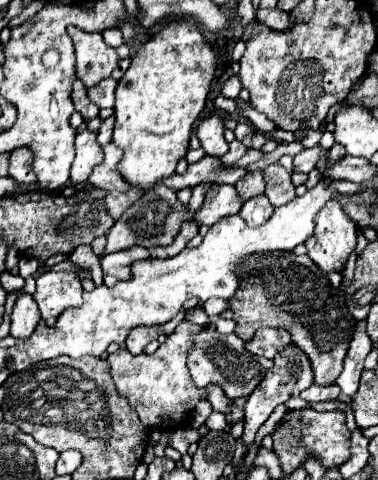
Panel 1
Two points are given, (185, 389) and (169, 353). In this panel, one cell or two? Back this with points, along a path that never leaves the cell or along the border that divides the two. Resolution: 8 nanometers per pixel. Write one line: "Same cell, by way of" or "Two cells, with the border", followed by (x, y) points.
Same cell, by way of (179, 371)

